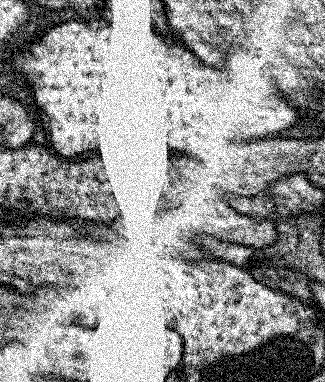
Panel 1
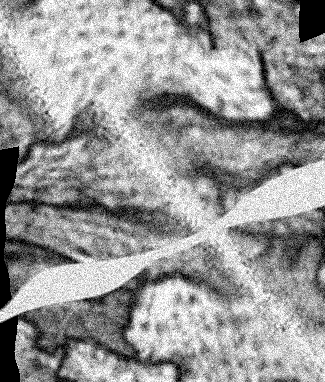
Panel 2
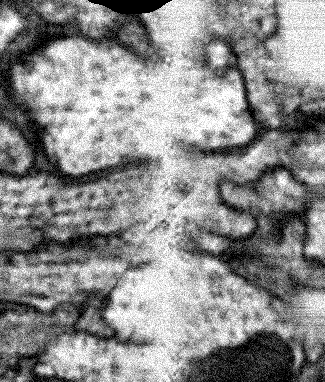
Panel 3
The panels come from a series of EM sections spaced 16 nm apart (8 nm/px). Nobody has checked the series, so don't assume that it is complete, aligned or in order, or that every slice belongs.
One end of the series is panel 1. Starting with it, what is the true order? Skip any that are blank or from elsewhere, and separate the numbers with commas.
1, 3, 2

